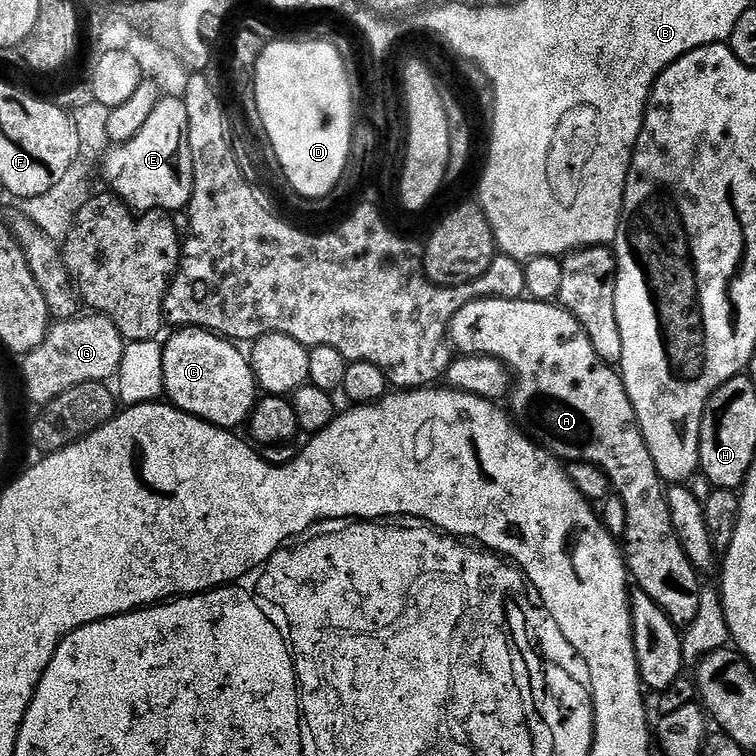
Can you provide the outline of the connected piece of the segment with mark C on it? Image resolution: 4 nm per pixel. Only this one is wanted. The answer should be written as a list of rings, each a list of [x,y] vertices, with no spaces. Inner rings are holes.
[[[181,327],[168,342],[163,345],[162,374],[164,375],[164,391],[167,403],[177,408],[179,412],[185,412],[188,416],[194,416],[211,424],[213,428],[236,430],[252,415],[253,408],[258,403],[258,389],[256,379],[252,373],[252,366],[247,355],[239,352],[233,341],[225,340],[217,336],[215,332],[205,332],[203,328]]]

